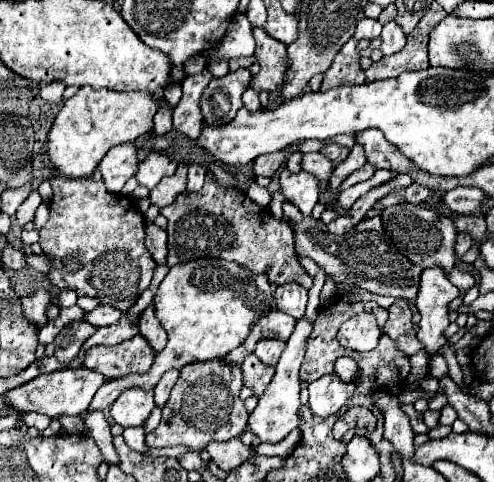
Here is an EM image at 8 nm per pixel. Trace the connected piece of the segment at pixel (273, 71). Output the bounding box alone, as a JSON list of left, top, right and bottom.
[251,29,287,91]

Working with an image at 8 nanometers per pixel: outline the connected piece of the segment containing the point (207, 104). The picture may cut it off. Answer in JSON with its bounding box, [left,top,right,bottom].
[201,67,251,125]

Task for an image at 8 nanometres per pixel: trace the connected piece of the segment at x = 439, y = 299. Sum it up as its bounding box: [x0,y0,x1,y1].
[415,267,459,355]

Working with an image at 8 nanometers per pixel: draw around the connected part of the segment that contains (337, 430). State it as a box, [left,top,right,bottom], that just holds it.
[333,407,377,439]

